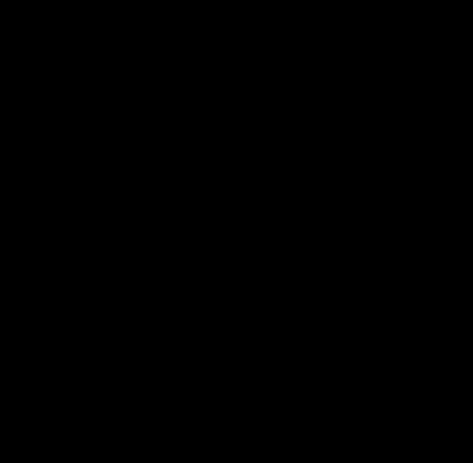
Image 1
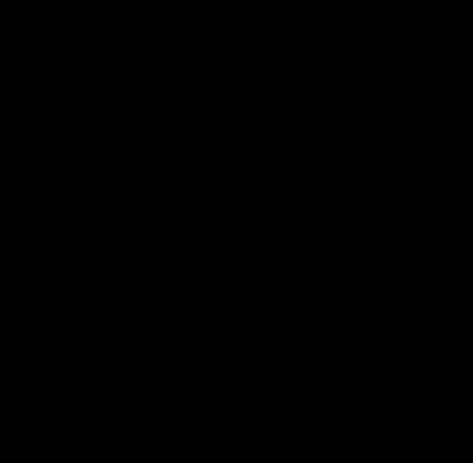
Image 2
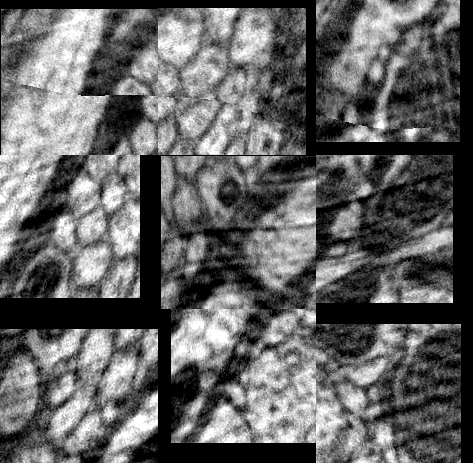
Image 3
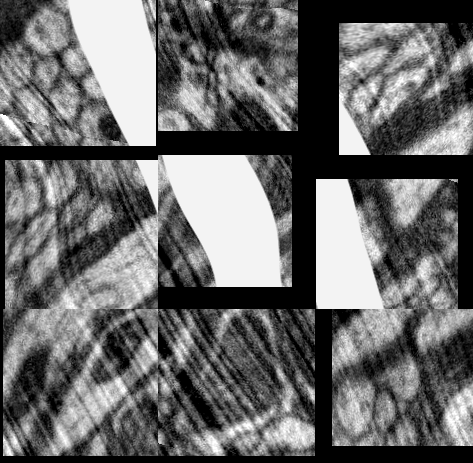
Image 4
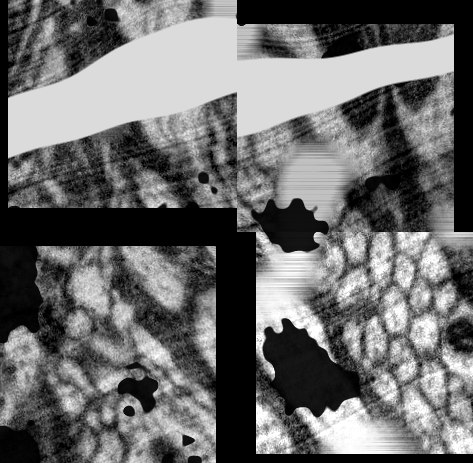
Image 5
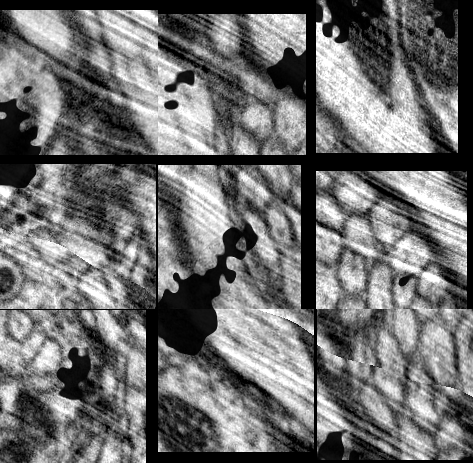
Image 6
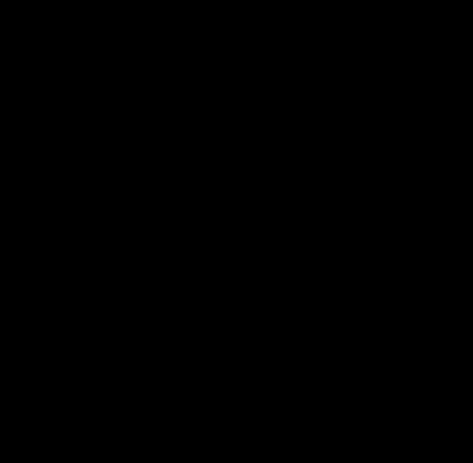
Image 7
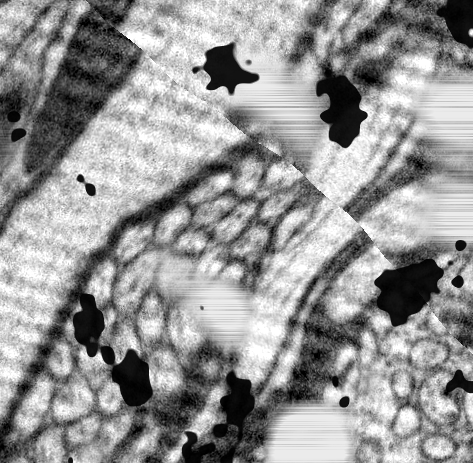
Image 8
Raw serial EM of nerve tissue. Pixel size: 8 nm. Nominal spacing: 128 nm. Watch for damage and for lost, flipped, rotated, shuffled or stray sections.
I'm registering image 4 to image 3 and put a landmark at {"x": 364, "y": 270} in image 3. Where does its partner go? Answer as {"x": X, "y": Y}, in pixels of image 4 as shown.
{"x": 175, "y": 31}

